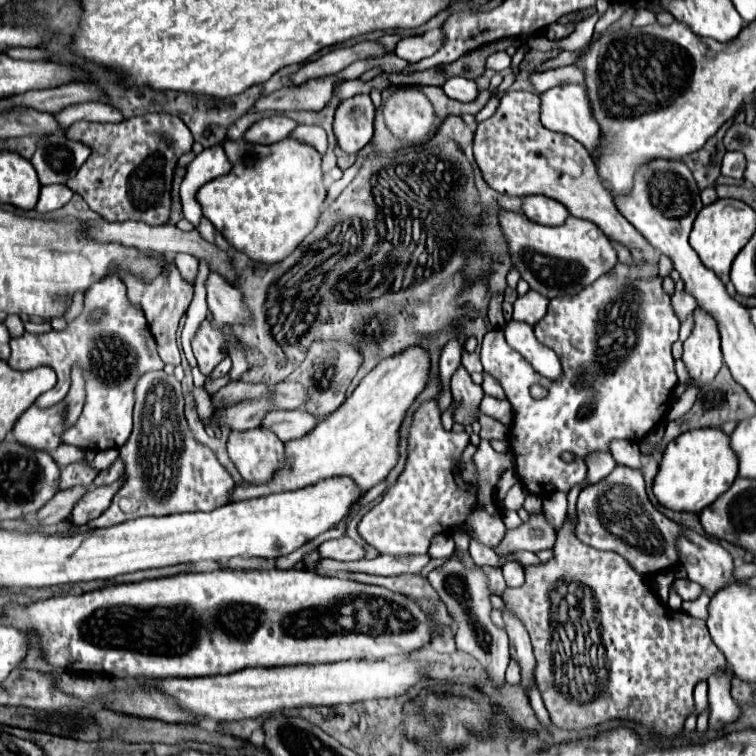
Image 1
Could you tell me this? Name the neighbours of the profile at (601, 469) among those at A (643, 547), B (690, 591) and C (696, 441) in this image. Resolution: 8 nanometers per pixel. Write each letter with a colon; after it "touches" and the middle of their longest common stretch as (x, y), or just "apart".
A: touches (605, 476)
B: apart
C: apart

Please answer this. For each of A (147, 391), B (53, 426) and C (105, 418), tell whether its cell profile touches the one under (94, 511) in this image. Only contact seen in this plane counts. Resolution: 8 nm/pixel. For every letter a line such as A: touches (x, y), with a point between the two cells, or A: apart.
A: touches (110, 501)
B: apart
C: apart

